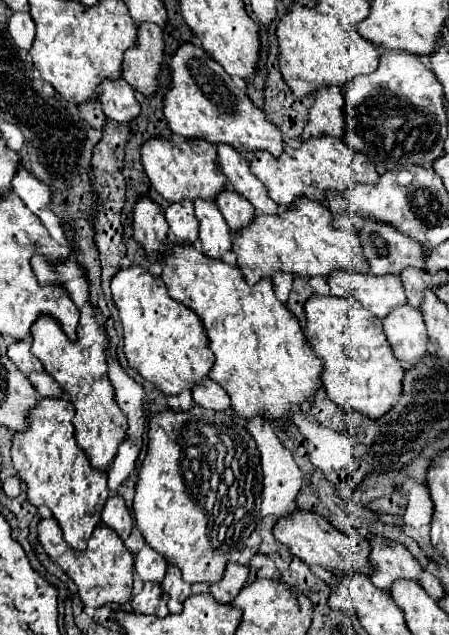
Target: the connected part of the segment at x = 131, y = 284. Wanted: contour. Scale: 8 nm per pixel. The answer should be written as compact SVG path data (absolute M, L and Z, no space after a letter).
M132 265L116 273L110 289L118 307L124 355L130 367L134 367L146 381L154 383L164 395L180 395L184 389L194 389L204 377L208 377L214 357L208 349L204 327L196 313L178 301L172 301L160 277L154 277L144 267Z

